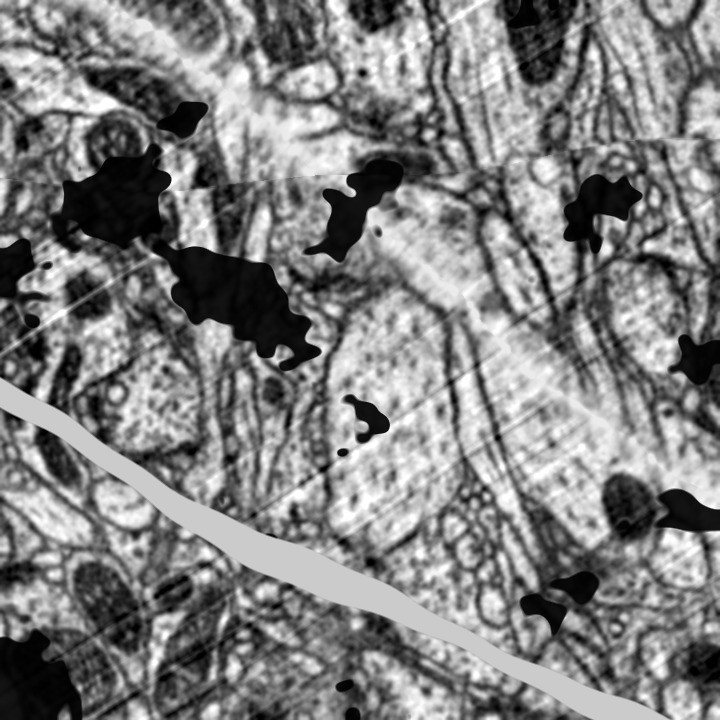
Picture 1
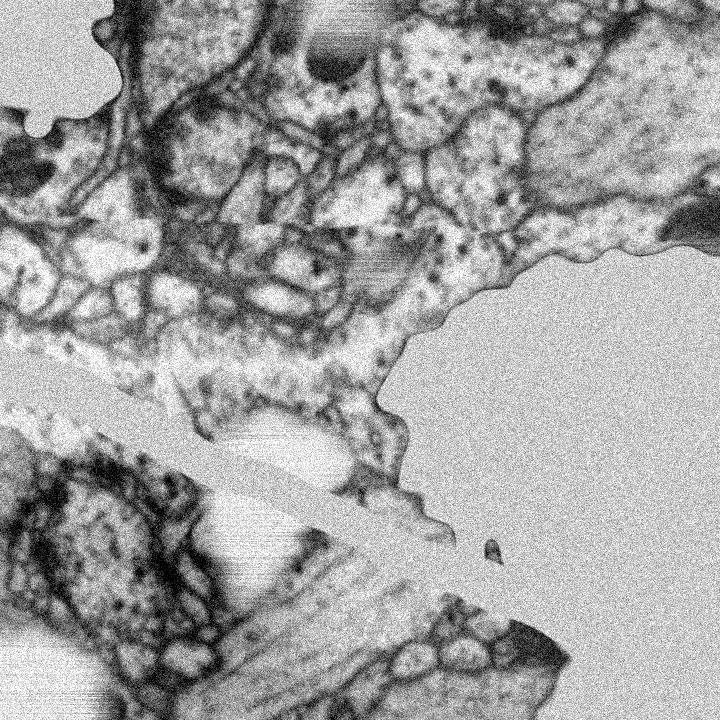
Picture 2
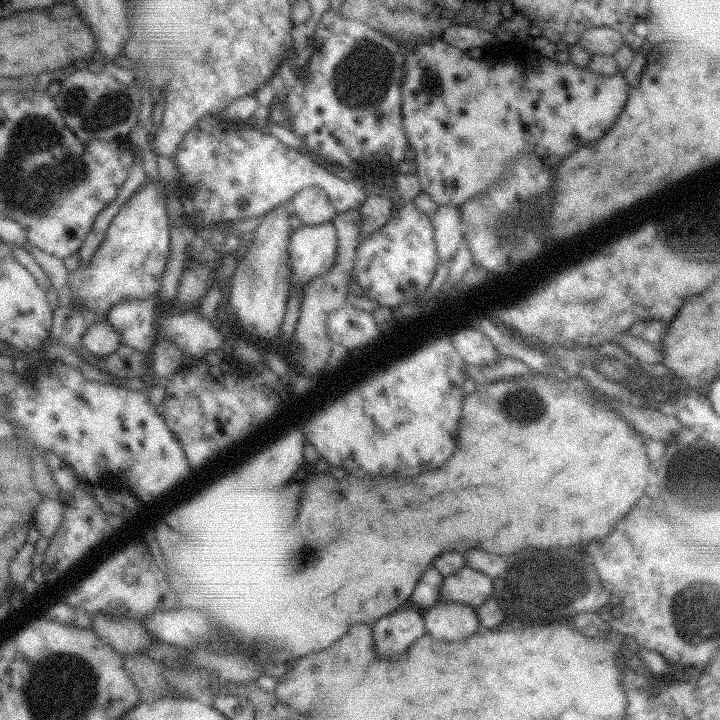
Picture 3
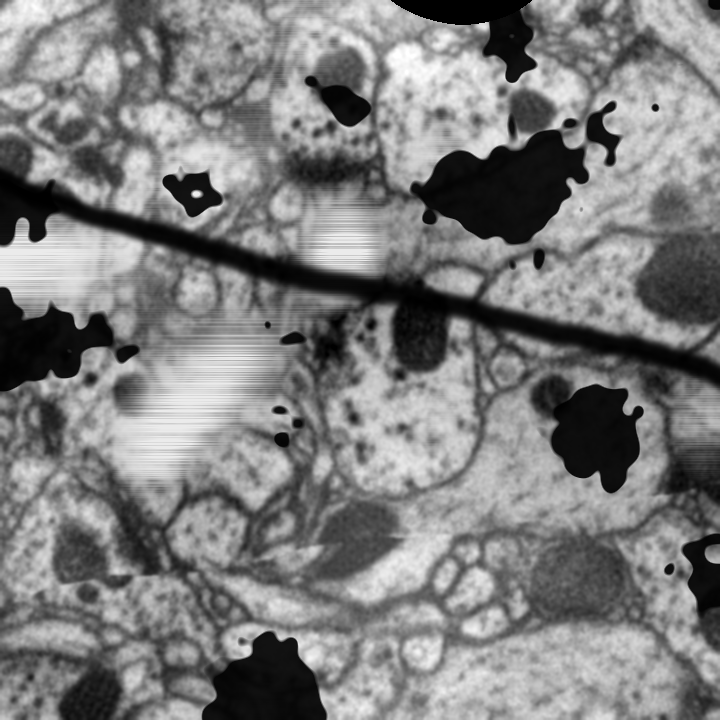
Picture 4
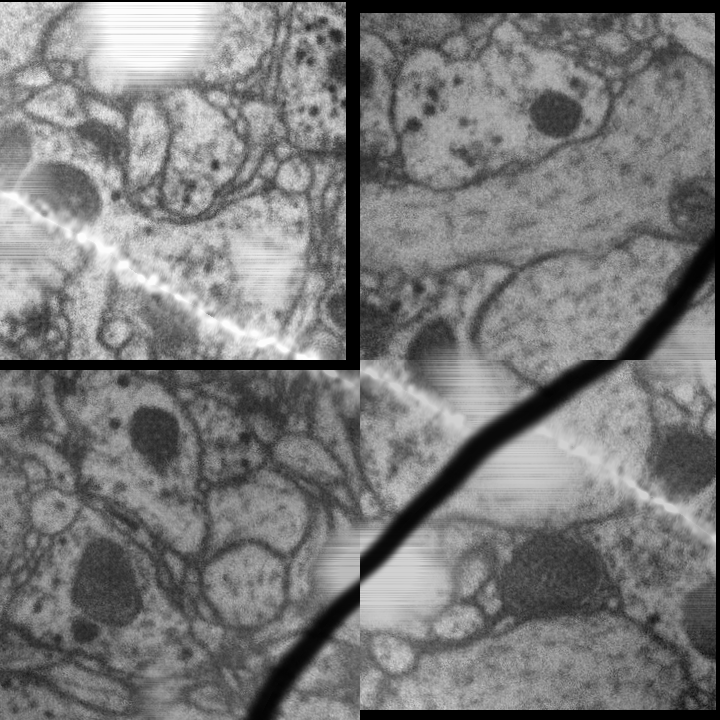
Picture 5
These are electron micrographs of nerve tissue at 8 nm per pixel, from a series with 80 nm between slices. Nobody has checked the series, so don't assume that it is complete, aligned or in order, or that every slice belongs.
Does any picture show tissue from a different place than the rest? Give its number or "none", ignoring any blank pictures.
1

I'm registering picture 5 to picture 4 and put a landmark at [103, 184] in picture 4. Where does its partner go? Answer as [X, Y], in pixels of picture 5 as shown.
[109, 161]

